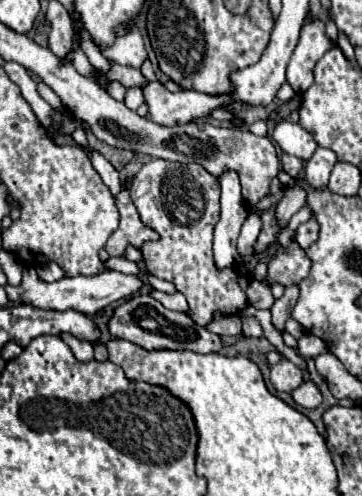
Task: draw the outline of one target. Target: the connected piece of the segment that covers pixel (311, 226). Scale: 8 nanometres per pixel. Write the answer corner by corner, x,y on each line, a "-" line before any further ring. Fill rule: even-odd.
308,220
308,222
304,222
304,224
300,224
298,226
298,230
296,230
296,242
300,244
300,248
304,248
304,250
308,250
316,240
318,240
318,222
316,220

